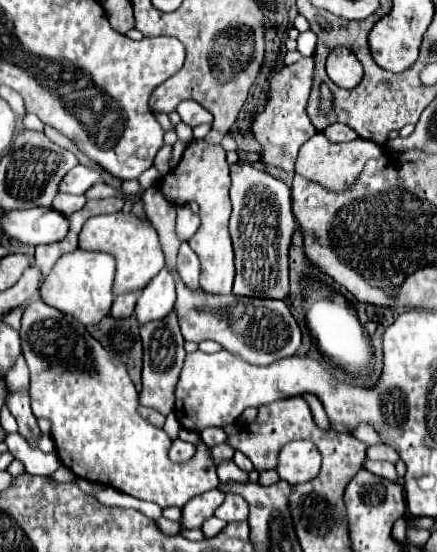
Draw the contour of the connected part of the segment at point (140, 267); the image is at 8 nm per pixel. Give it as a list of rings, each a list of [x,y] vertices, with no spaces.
[[[120,211],[114,215],[98,215],[88,219],[80,231],[78,247],[86,251],[110,253],[116,259],[114,295],[144,289],[144,285],[164,269],[164,253],[162,253],[156,229],[150,223],[140,221],[132,213]]]

